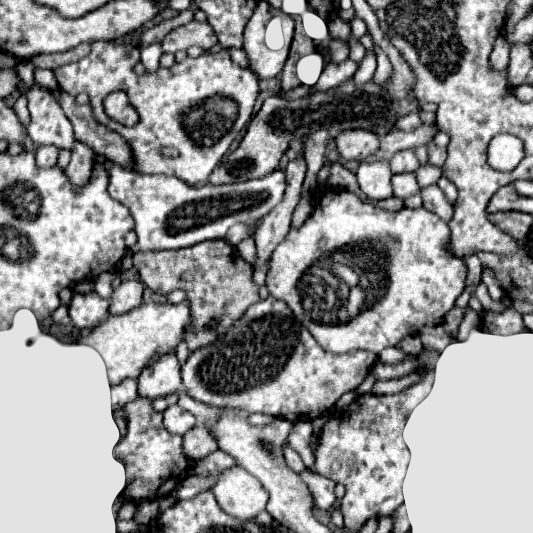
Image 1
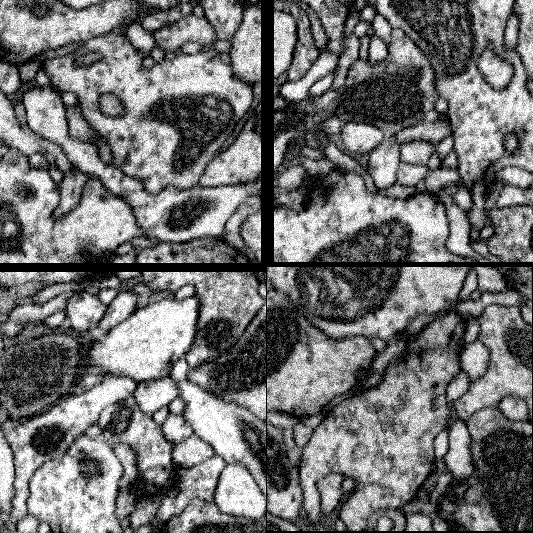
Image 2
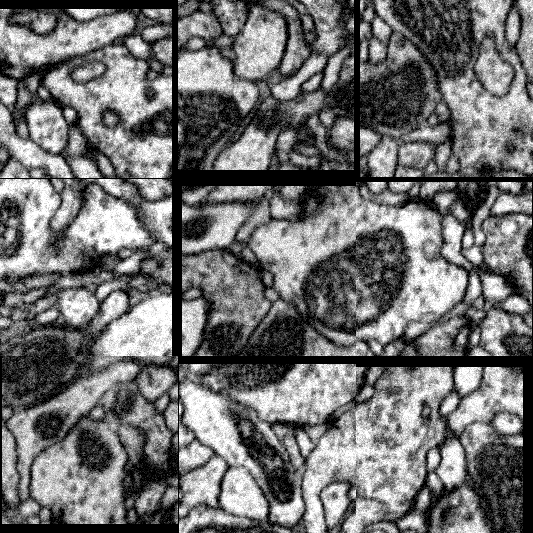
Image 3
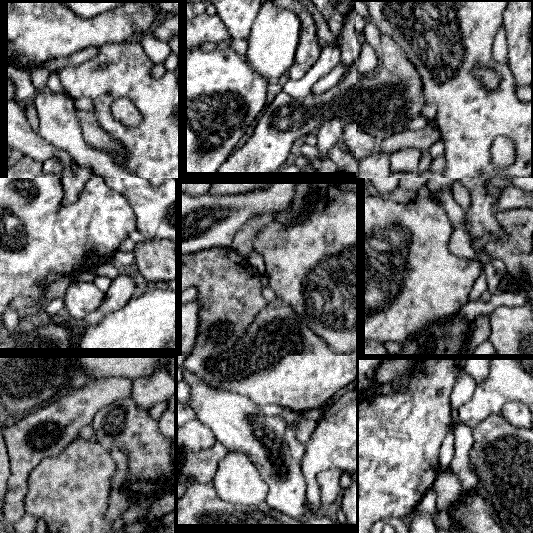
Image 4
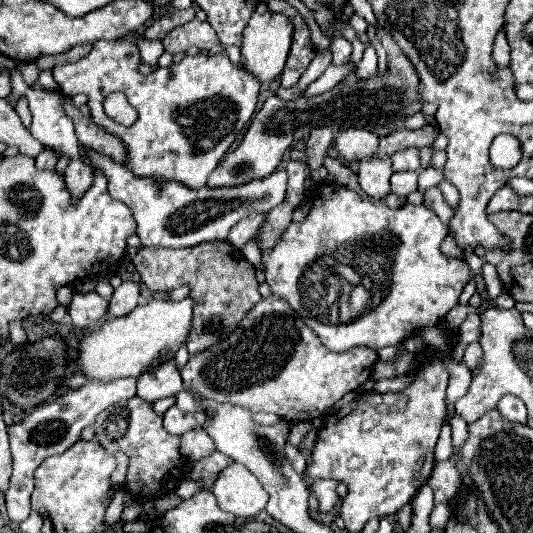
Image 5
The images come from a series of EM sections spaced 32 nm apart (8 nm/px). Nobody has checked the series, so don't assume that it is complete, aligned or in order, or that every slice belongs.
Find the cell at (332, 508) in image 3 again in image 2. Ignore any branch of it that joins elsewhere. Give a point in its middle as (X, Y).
(331, 488)

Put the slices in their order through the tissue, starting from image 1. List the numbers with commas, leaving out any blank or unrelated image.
1, 5, 4, 2, 3

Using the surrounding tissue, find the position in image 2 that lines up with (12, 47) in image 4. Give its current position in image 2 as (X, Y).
(0, 40)

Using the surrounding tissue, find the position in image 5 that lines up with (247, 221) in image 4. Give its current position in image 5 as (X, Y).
(243, 215)

